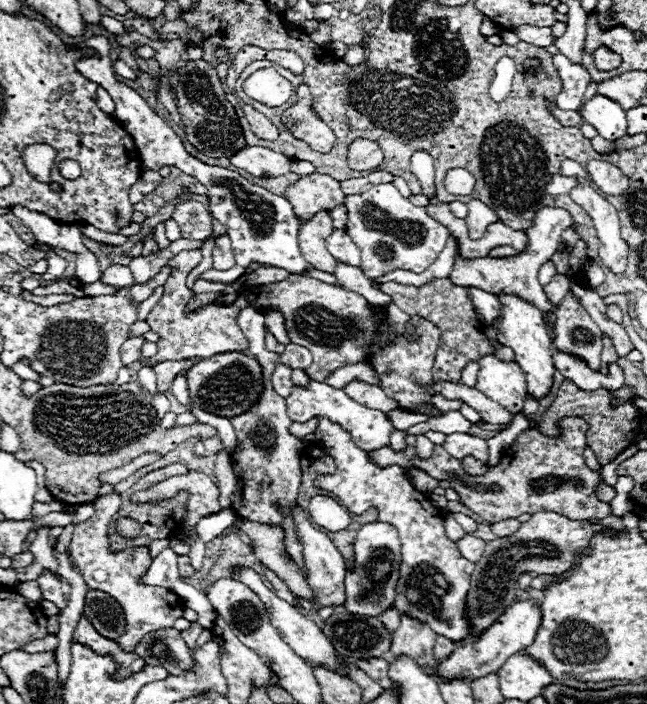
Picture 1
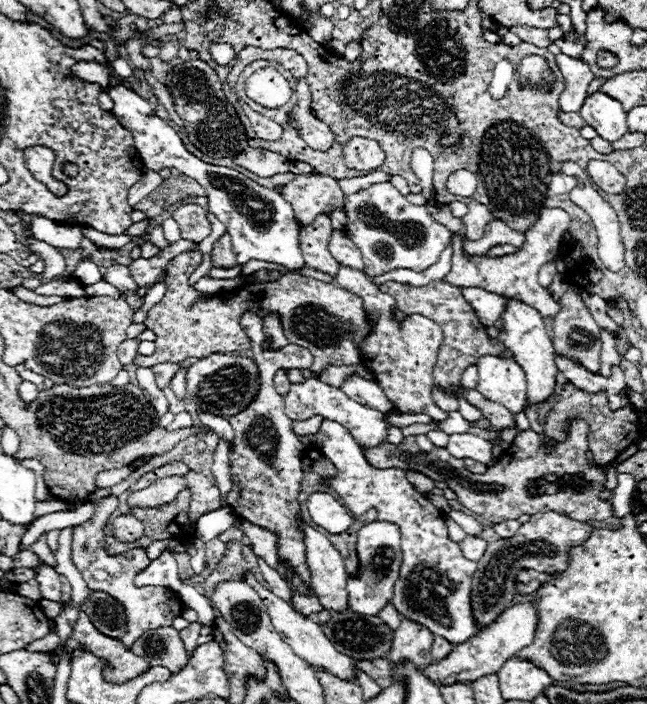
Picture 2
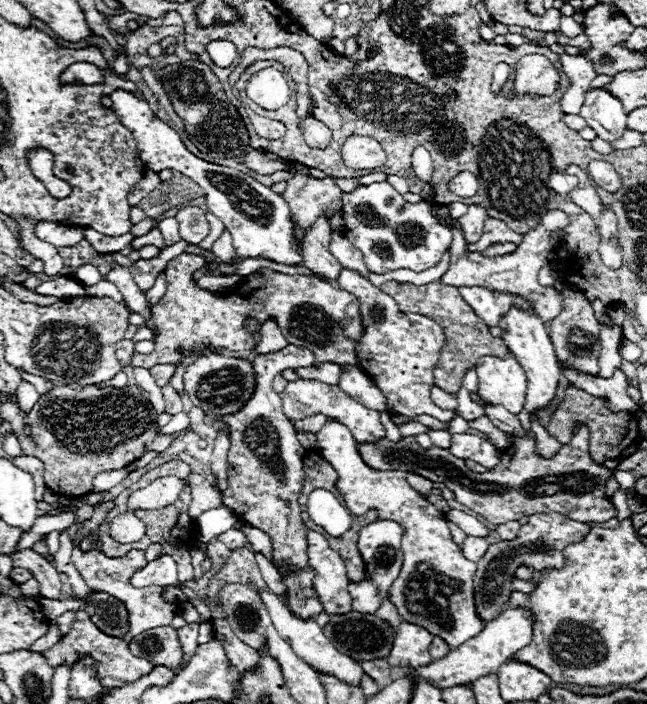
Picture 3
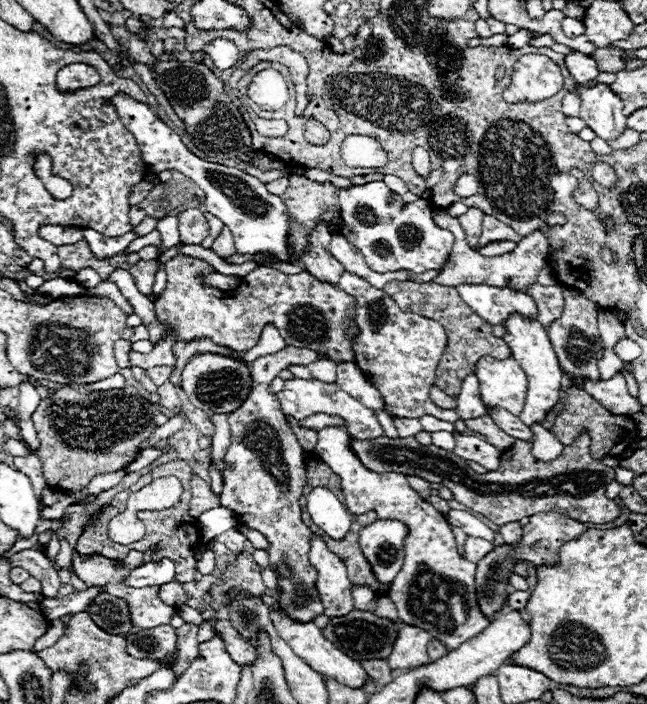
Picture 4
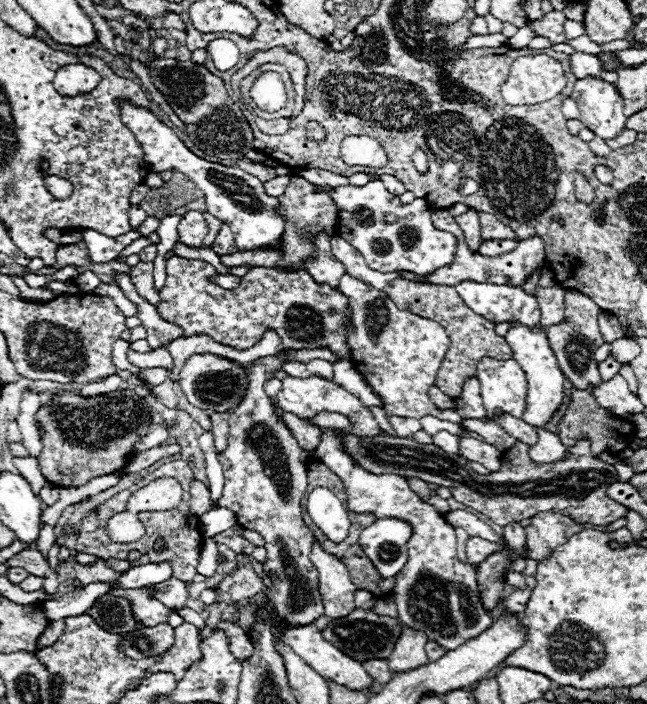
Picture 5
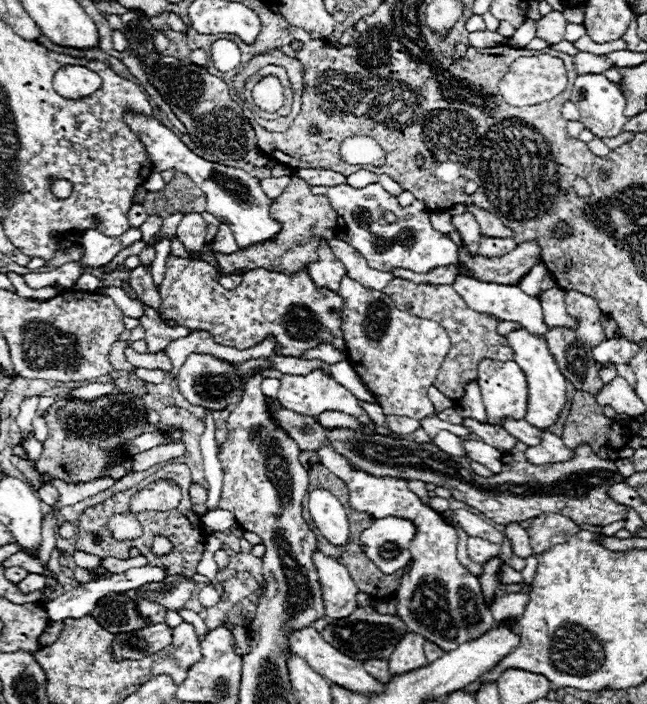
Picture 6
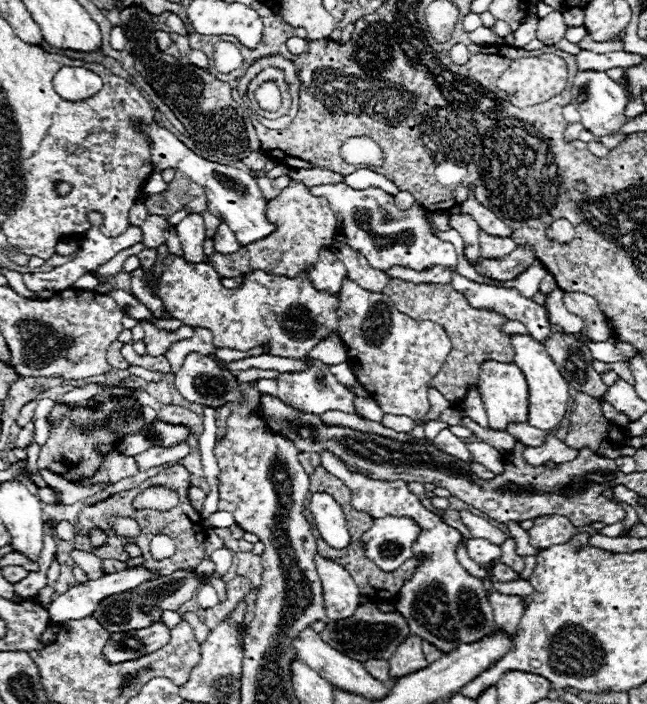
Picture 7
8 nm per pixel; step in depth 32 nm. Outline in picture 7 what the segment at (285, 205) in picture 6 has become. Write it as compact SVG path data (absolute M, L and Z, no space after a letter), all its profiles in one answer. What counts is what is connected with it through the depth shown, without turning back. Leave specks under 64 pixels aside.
M294 180L268 202L266 218L276 226L276 230L268 238L250 242L234 254L214 252L208 258L208 264L218 272L220 278L236 278L250 274L252 270L264 270L266 274L282 274L286 278L292 278L316 264L320 250L332 244L336 232L336 214L332 212L328 200L324 196L312 196L304 184Z

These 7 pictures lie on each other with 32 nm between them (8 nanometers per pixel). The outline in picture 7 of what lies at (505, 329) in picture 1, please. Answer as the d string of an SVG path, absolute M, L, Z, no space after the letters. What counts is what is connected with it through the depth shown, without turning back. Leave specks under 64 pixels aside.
M514 334L512 336L512 344L516 348L516 356L514 362L516 366L520 366L520 370L524 370L526 378L528 378L528 424L536 426L540 430L554 430L562 426L568 402L570 402L570 394L568 394L568 382L562 378L558 366L552 362L552 358L546 354L544 344L538 344L532 336L520 336Z

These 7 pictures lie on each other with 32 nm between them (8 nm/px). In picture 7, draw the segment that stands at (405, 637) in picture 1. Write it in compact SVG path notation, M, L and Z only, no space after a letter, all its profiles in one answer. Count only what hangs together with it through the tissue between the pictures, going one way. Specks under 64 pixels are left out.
M410 636L406 638L396 652L392 654L390 670L392 670L392 682L396 678L402 678L404 674L412 674L424 666L428 666L424 654L422 654L422 638L420 636Z

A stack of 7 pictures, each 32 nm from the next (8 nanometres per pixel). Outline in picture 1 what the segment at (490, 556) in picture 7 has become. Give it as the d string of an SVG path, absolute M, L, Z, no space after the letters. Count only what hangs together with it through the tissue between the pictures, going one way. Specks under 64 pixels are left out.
M470 534L464 536L462 540L458 540L456 544L458 544L460 554L462 554L464 558L468 558L470 562L480 560L482 554L484 554L484 546L486 546L486 542L484 542L482 538L476 538L476 536L470 536Z

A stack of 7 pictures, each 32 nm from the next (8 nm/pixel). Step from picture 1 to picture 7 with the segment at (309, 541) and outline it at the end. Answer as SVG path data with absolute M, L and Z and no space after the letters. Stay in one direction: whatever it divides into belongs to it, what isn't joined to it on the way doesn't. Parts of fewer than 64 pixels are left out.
M316 554L316 566L318 566L318 576L322 580L326 616L332 622L350 618L360 606L358 586L354 584L350 574L332 560L324 560L322 556Z

